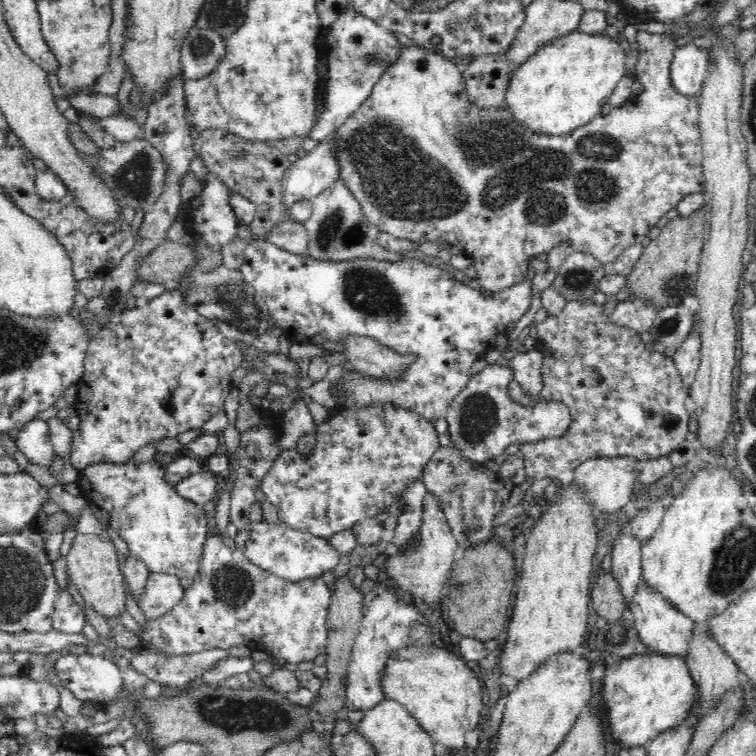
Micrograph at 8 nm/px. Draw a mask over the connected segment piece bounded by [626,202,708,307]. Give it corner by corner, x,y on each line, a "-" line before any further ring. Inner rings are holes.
705,202
692,214
679,214
669,220
661,228
658,237
644,247
642,258
636,262
636,268
626,278
630,296
640,295
656,301
659,306
674,307
680,305
682,298
694,294
704,245
706,208
708,203

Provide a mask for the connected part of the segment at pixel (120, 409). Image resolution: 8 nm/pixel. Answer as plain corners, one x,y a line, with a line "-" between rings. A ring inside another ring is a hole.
174,288
166,291
156,298
149,299
146,306
142,308
132,308
123,312
120,324
108,324
106,328
96,333
96,337
92,338
85,356
85,372
80,381
77,383
79,387
77,401
73,404
76,408
80,423
78,430
73,430
73,446
71,465
82,471
87,466
98,463
113,463
116,465
128,463
133,460
136,452
142,446
148,444
156,444
162,438
178,438
180,434
188,432
188,430
196,430
202,428
212,416
216,416
224,407
224,400
230,394
230,390
234,387
232,382
232,374
240,368
240,364
244,362
244,352
240,348
240,344
225,335
204,316
201,316
198,311
185,300
181,288

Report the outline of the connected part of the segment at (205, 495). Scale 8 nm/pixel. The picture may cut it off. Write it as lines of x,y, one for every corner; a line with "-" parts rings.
203,468
200,472
185,477
173,487
173,491
178,496
190,500
199,507
204,506
207,502
210,503
214,496
216,496
215,474

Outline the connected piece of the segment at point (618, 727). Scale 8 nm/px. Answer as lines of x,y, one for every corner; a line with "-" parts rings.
654,651
610,661
602,678
600,697
606,702
606,721
610,721
620,750
647,745
663,730
685,722
699,700
698,683
690,673
686,657

